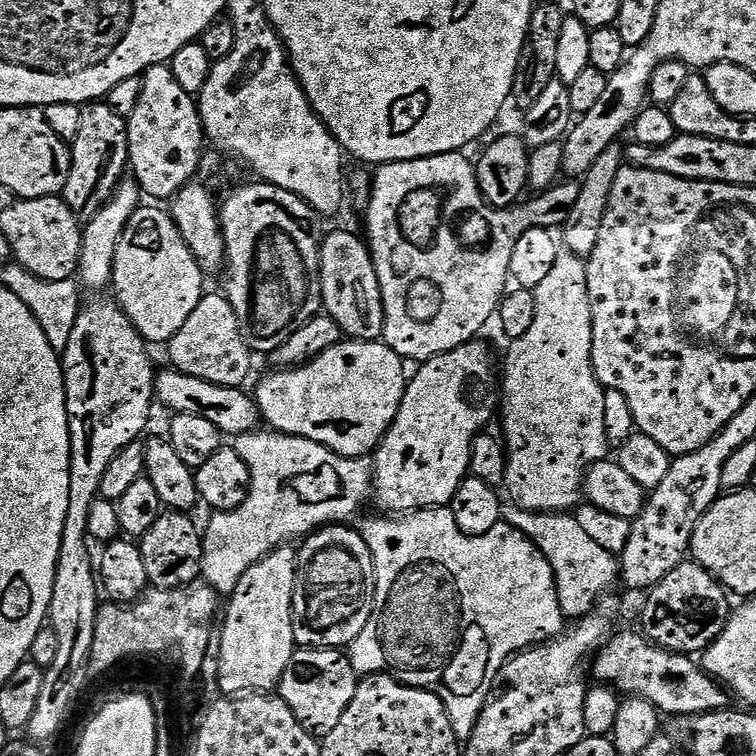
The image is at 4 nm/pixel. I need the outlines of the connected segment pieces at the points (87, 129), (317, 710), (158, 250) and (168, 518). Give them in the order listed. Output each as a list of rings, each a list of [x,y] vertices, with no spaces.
[[[92,102],[82,111],[78,138],[70,141],[72,165],[66,178],[62,199],[78,218],[97,216],[116,193],[116,187],[129,171],[128,121],[118,115],[107,102]]]
[[[300,648],[292,653],[290,662],[278,685],[280,699],[290,706],[294,718],[302,727],[313,734],[334,730],[346,706],[356,693],[358,673],[352,668],[352,661],[343,651],[334,648]]]
[[[141,206],[126,222],[126,230],[118,242],[116,251],[116,261],[112,267],[112,284],[120,297],[118,303],[123,308],[126,315],[132,319],[132,325],[140,332],[148,344],[164,343],[167,344],[178,330],[182,330],[186,318],[198,306],[201,296],[205,295],[204,280],[205,273],[201,272],[194,254],[186,246],[182,234],[176,229],[176,222],[172,219],[163,207],[152,206],[156,208],[147,208]]]
[[[165,511],[158,518],[158,522],[154,522],[154,526],[150,526],[150,530],[146,530],[146,534],[139,537],[142,562],[146,562],[146,574],[151,587],[181,588],[187,584],[195,584],[201,579],[204,567],[204,538],[201,525],[196,525],[192,518],[186,512]]]

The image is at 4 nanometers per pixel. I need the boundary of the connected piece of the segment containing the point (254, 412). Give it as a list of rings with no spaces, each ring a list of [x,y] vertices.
[[[161,371],[156,377],[155,399],[159,403],[161,400],[166,407],[172,408],[173,413],[185,412],[207,418],[210,422],[214,422],[214,426],[218,426],[218,430],[225,437],[229,436],[229,438],[255,432],[261,427],[260,407],[256,405],[255,399],[249,393],[248,396],[244,393],[243,387],[218,386],[202,378],[194,378],[185,372],[167,371],[164,373]]]

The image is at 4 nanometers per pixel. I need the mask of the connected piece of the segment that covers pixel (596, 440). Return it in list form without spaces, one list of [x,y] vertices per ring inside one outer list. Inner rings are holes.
[[[563,257],[558,262],[558,272],[547,274],[534,291],[536,293],[536,317],[534,326],[522,334],[511,345],[512,353],[508,356],[508,382],[503,383],[503,391],[506,393],[506,404],[508,400],[508,414],[504,420],[504,436],[506,451],[508,454],[508,479],[506,488],[512,491],[512,496],[517,505],[532,512],[567,513],[575,509],[582,500],[582,489],[586,484],[586,473],[597,461],[605,459],[609,455],[610,441],[606,434],[606,402],[604,401],[605,389],[596,378],[596,371],[592,369],[592,303],[588,297],[588,277],[580,277],[578,266],[573,259]]]

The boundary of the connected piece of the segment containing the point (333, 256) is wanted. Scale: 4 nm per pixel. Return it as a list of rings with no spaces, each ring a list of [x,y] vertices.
[[[332,232],[329,236],[327,233],[320,243],[322,308],[345,337],[379,341],[384,335],[384,299],[372,254],[367,243],[357,236],[352,232]]]

